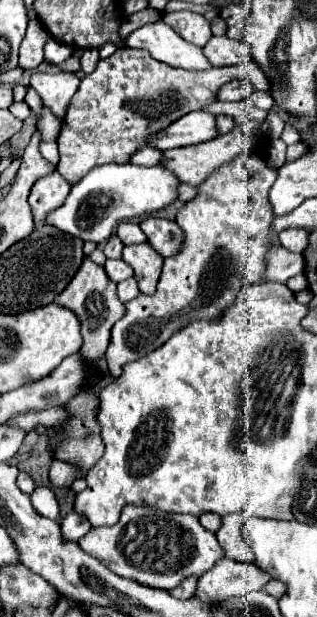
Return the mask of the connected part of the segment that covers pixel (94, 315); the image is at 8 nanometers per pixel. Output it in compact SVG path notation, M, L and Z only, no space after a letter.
M84 259L82 267L78 269L78 275L74 275L74 279L70 281L70 287L66 287L66 291L62 291L62 295L58 295L58 299L54 299L54 303L70 309L78 317L82 341L84 341L78 353L88 363L90 369L96 367L96 363L106 355L112 325L126 311L124 303L116 295L116 283L110 283L110 279L106 279L106 273L102 271L102 267L98 267L90 259Z

